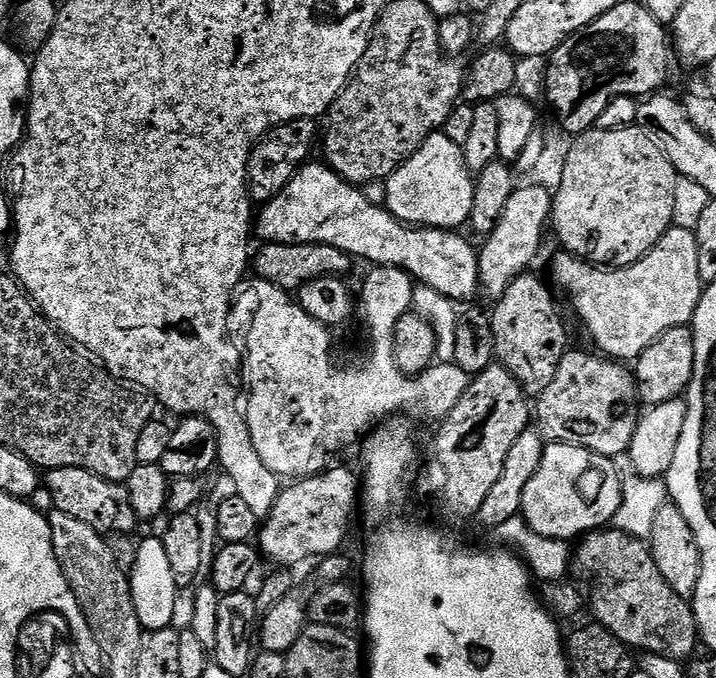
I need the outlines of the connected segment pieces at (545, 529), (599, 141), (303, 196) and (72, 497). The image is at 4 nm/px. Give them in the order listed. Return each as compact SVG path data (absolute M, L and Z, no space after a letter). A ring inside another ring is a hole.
M549 443L545 447L544 453L542 454L542 462L538 466L538 470L534 474L534 478L530 478L530 486L526 486L526 490L522 494L522 506L520 507L521 513L526 523L538 534L542 534L546 538L554 538L555 540L567 540L571 541L572 536L575 538L583 537L589 532L595 532L603 529L605 526L611 525L616 519L618 514L618 506L620 505L620 490L622 487L622 472L619 472L615 468L613 461L609 457L598 454L597 452L591 452L586 450L582 446L574 446L573 444L553 444Z
M635 126L619 128L618 130L596 128L585 132L583 136L575 137L573 148L570 150L569 157L566 158L561 185L556 188L552 198L550 228L551 231L556 231L556 236L560 239L559 247L565 252L571 252L580 260L587 260L590 264L606 268L625 268L634 262L638 262L668 233L668 229L673 227L674 188L677 177L676 167L672 165L670 158L666 158L666 154L662 154L662 150L658 150L658 146L654 146L654 142L650 142L650 138L646 138L646 134L642 134L642 130Z
M308 162L295 172L286 182L286 186L274 198L270 198L259 209L254 220L254 232L261 236L261 241L270 244L325 244L348 253L357 261L369 260L372 266L391 266L402 268L413 281L419 282L430 290L438 290L446 298L463 302L472 295L477 295L480 282L480 262L477 249L472 248L468 240L460 237L456 230L442 228L413 228L393 219L387 208L379 203L371 204L363 196L359 187L340 179L327 164Z
M50 468L42 480L48 488L55 511L70 514L78 522L86 522L95 532L101 534L132 534L138 527L134 506L130 506L127 487L123 483L113 482L90 474L81 468Z

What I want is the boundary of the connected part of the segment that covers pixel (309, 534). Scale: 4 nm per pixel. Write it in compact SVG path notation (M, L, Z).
M329 467L319 476L306 476L281 487L274 510L259 525L258 548L276 566L292 566L303 560L315 561L339 553L352 520L352 507L358 504L362 484L348 468Z

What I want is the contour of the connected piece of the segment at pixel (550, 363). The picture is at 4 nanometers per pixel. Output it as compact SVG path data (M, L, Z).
M525 274L510 282L510 286L506 286L506 294L495 301L493 308L496 309L490 312L496 360L522 385L525 396L529 398L540 396L542 390L554 382L558 362L562 362L570 348L568 332L552 301L551 292L538 277L532 275Z

